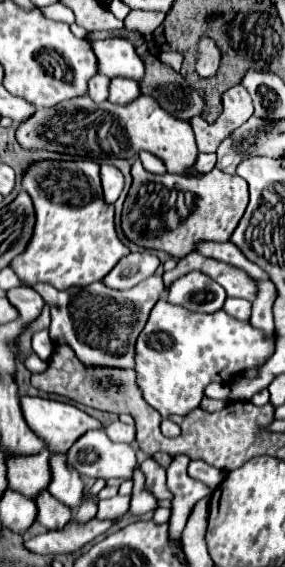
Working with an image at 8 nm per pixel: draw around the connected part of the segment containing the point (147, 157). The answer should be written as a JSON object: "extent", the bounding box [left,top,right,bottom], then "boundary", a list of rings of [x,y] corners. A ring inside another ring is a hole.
{"extent":[139,151,166,174],"boundary":[[[141,151],[139,153],[139,158],[145,169],[148,169],[151,173],[164,174],[166,173],[166,165],[160,161],[159,158],[148,153],[146,151]]]}

